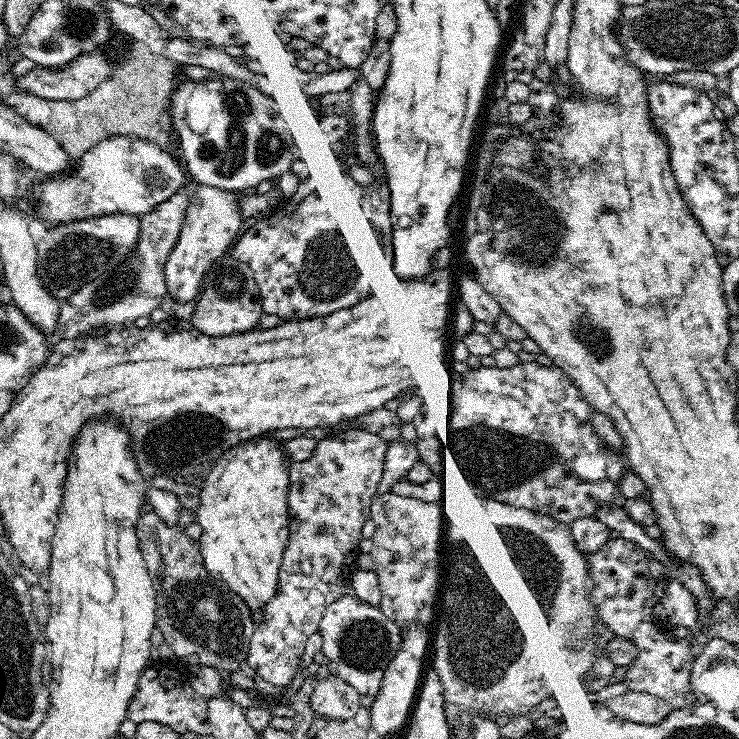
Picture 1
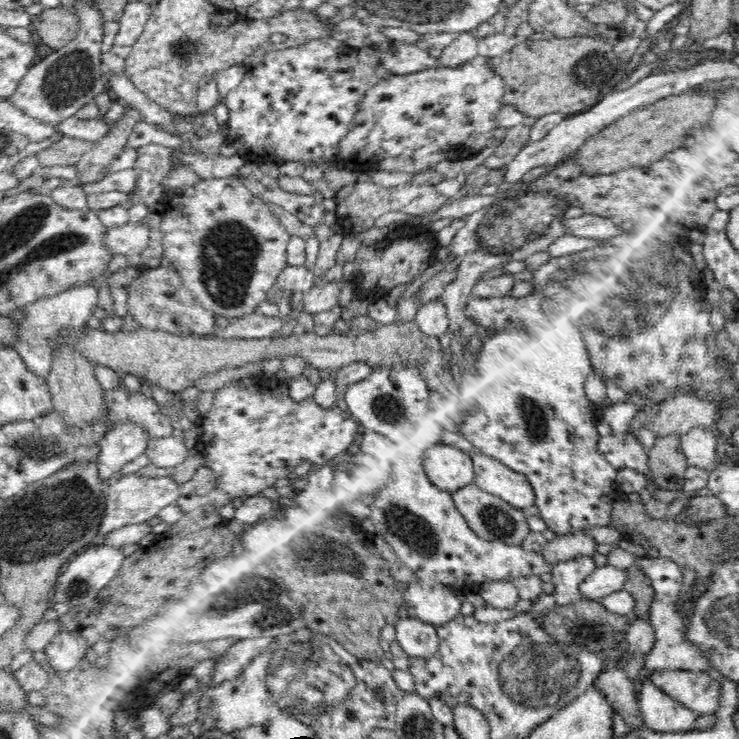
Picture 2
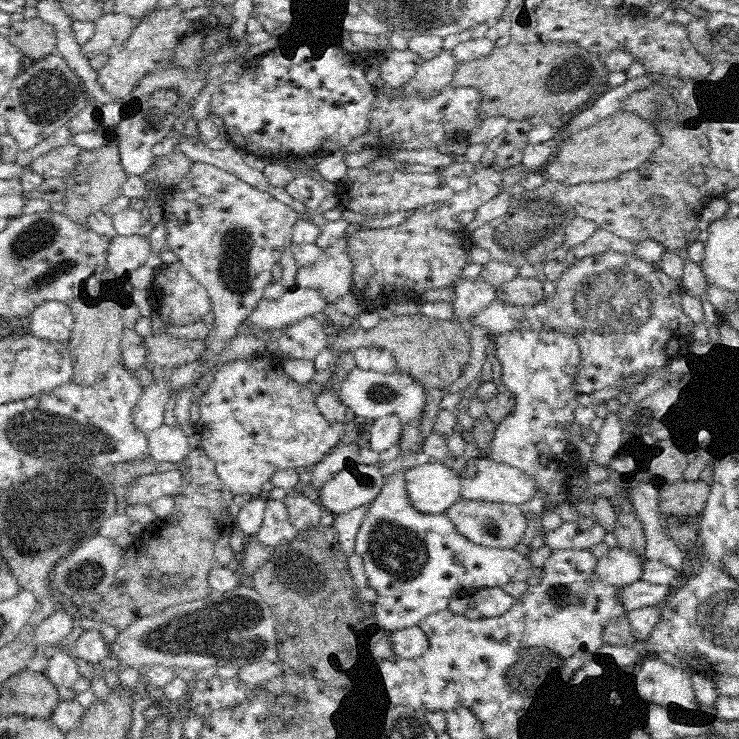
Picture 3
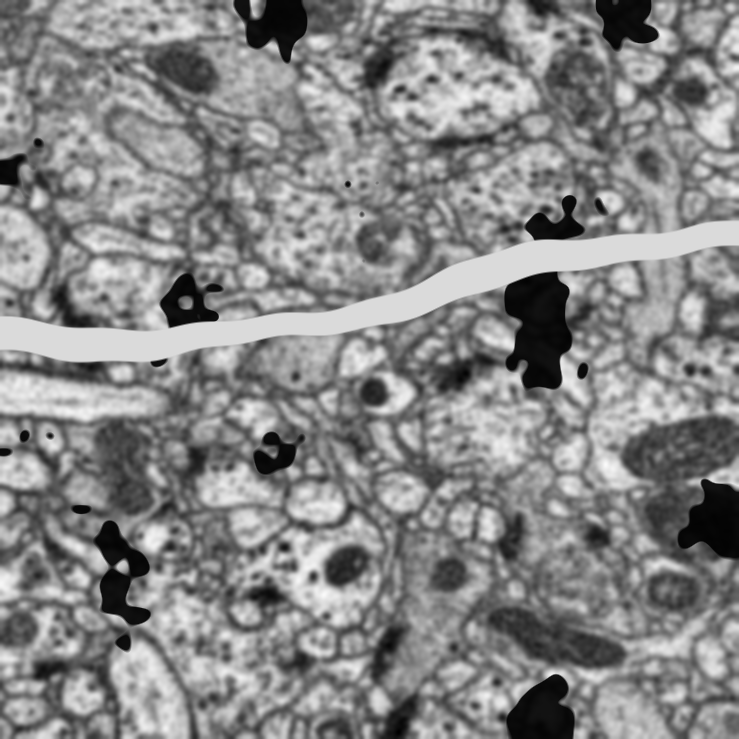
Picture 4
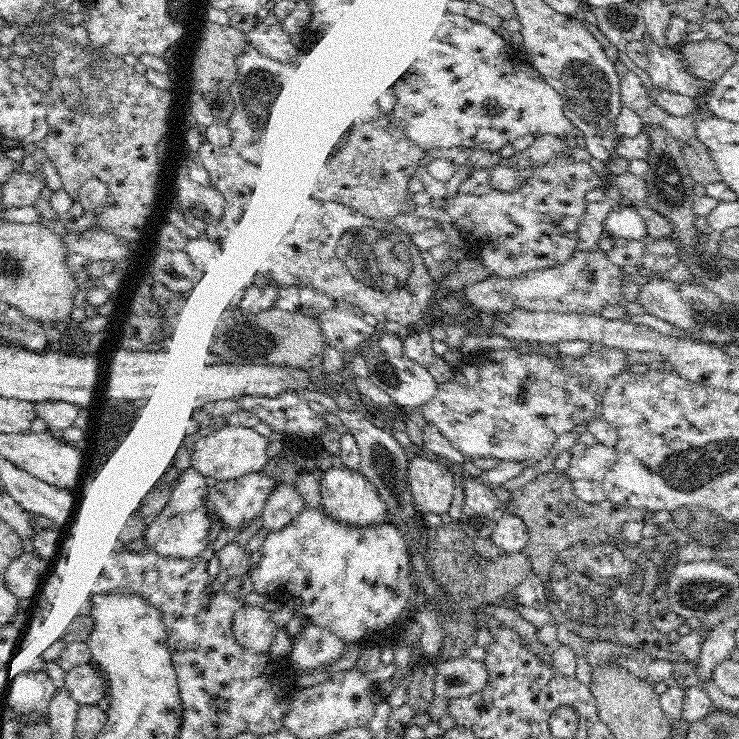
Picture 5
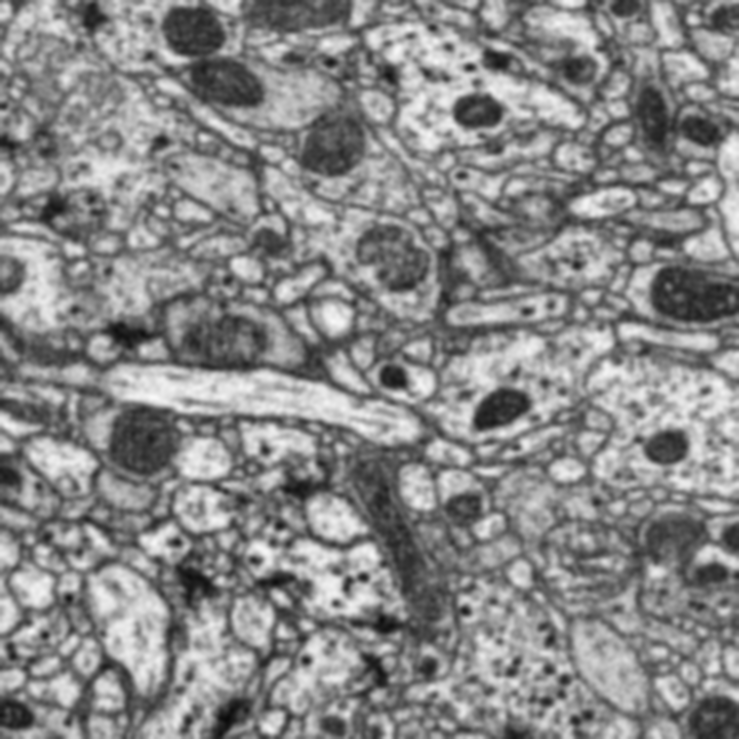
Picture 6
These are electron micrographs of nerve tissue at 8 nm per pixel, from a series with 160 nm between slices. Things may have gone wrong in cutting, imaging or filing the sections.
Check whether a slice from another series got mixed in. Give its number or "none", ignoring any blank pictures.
1

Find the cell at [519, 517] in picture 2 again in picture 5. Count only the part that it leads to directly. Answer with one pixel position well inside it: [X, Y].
[283, 504]

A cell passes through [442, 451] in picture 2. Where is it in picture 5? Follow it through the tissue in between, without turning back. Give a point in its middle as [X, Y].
[350, 497]

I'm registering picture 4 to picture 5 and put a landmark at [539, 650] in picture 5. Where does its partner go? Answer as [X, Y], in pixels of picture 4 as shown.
[521, 645]

